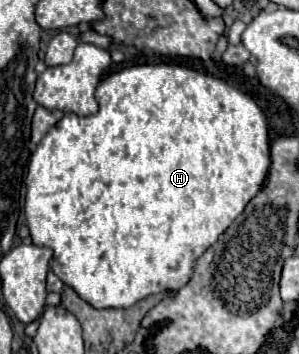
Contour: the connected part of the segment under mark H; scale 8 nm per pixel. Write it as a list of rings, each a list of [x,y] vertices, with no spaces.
[[[173,63],[141,64],[129,66],[113,72],[97,86],[95,98],[99,110],[93,116],[79,118],[75,114],[65,114],[39,142],[31,156],[27,172],[27,198],[25,198],[25,218],[33,238],[33,244],[53,248],[51,270],[53,274],[73,288],[87,304],[95,308],[129,308],[135,302],[169,288],[181,288],[189,282],[197,258],[217,242],[217,238],[231,226],[231,222],[245,210],[247,202],[261,190],[267,170],[269,170],[269,130],[263,112],[253,102],[253,98],[227,82],[211,74],[185,68]]]

